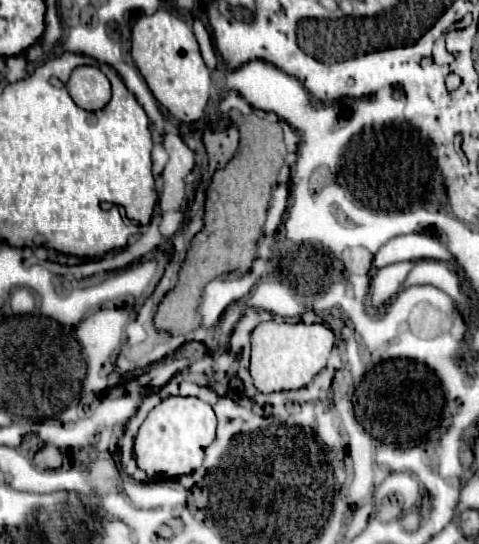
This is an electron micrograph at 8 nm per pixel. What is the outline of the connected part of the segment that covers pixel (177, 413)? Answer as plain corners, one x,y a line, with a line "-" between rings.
169,396
149,412
135,436
137,466
149,478
177,478
201,467
205,469
205,448
215,440
215,428
217,418
209,404
191,396

